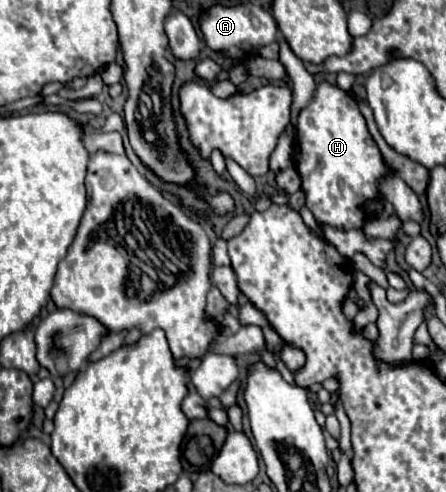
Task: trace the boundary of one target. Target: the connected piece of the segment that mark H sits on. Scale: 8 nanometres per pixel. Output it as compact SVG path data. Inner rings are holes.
M321 82L311 104L299 114L295 140L295 168L301 176L305 206L313 212L317 224L339 230L361 228L367 220L363 204L367 200L379 200L379 180L389 168L371 138L355 100L341 88Z

